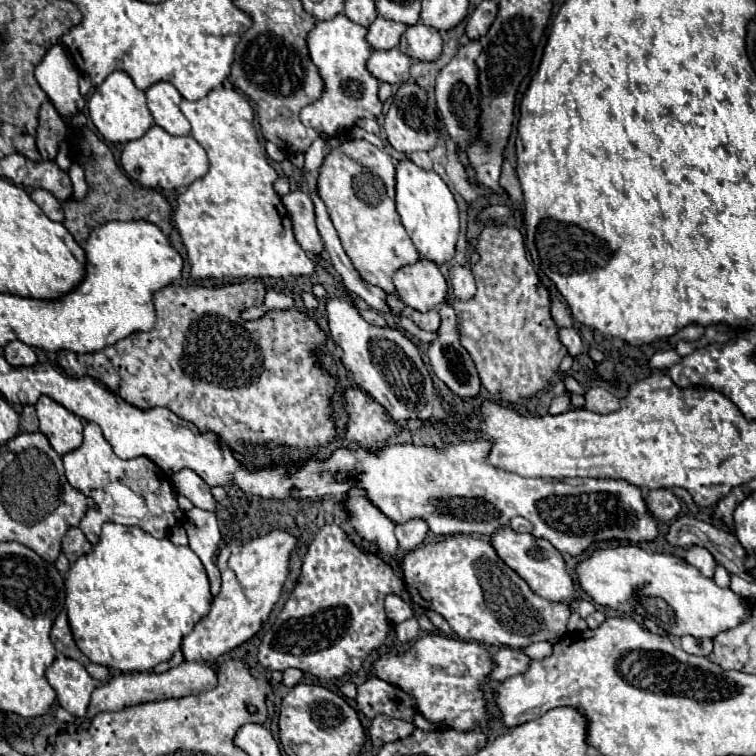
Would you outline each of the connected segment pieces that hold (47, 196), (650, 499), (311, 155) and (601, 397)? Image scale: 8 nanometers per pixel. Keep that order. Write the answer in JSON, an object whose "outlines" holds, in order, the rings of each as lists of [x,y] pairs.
{"outlines":[[[[33,189],[31,191],[31,199],[41,207],[41,211],[53,219],[53,221],[63,221],[63,207],[61,203],[45,189]]],[[[655,489],[647,493],[647,505],[655,519],[659,521],[673,521],[681,515],[683,505],[681,501],[673,495],[671,489]]],[[[317,139],[305,153],[305,171],[309,173],[317,173],[321,163],[323,163],[323,147],[325,147],[325,141],[323,139]]],[[[593,387],[585,393],[585,409],[593,413],[613,413],[619,409],[619,399],[601,387]]]]}

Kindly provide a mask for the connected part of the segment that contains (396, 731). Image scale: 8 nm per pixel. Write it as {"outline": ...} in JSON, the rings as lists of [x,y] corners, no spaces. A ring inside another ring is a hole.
{"outline":[[[379,715],[371,725],[371,739],[375,745],[383,745],[387,741],[401,739],[401,737],[409,735],[409,731],[413,731],[413,727],[415,725],[409,721],[399,721],[399,719]]]}

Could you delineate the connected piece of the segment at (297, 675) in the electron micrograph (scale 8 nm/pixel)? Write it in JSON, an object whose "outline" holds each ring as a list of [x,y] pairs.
{"outline":[[[285,669],[285,671],[283,671],[283,681],[281,681],[281,685],[293,687],[293,685],[297,685],[303,677],[305,677],[305,675],[303,675],[301,669]]]}

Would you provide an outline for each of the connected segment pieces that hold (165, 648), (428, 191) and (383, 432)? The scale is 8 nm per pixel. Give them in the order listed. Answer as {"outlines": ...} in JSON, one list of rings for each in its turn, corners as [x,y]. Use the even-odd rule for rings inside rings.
{"outlines":[[[[105,523],[103,525],[103,533],[99,543],[93,547],[91,553],[79,557],[71,569],[65,575],[65,607],[67,607],[67,617],[69,617],[69,627],[73,633],[73,639],[79,647],[79,651],[83,655],[87,655],[93,663],[97,665],[105,665],[109,669],[119,669],[119,671],[151,671],[157,663],[161,661],[169,661],[173,657],[173,653],[181,647],[183,637],[187,637],[191,633],[191,629],[195,627],[195,623],[199,623],[211,607],[211,593],[209,593],[209,579],[205,573],[205,567],[201,563],[201,559],[193,553],[191,547],[179,547],[173,545],[169,539],[155,539],[153,535],[149,535],[147,531],[139,529],[139,527],[125,527],[125,525],[117,525],[117,523]]],[[[403,159],[395,165],[395,181],[397,211],[417,251],[429,261],[447,263],[455,255],[455,243],[459,237],[459,211],[453,193],[435,171],[425,171],[411,159]]],[[[353,385],[351,389],[347,389],[345,399],[345,409],[349,413],[347,439],[357,441],[363,447],[373,447],[401,429],[401,425],[393,423],[389,415],[385,415],[385,409],[359,387]]]]}

